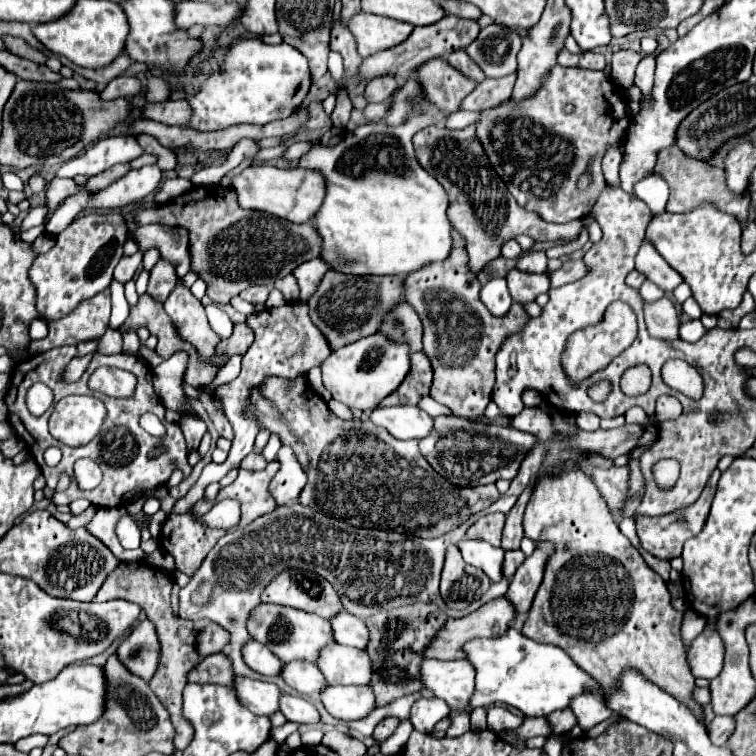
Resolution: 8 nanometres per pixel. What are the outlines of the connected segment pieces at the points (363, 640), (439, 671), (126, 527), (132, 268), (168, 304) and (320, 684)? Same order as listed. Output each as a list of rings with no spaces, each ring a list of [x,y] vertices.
[[[341,612],[335,618],[331,618],[335,642],[343,646],[353,646],[353,648],[365,648],[369,644],[369,628],[363,620],[355,618],[349,612]]]
[[[425,660],[421,666],[421,680],[425,682],[427,690],[431,690],[437,698],[445,700],[451,708],[449,718],[451,725],[446,731],[447,738],[455,738],[469,730],[469,716],[471,716],[471,696],[475,692],[475,668],[469,660]]]
[[[127,516],[127,518],[121,518],[119,522],[117,522],[117,536],[119,536],[119,542],[121,542],[121,546],[123,548],[139,548],[139,544],[141,544],[141,530],[139,530],[139,526]]]
[[[137,252],[137,254],[133,254],[133,256],[123,256],[121,262],[119,262],[117,268],[115,268],[115,280],[121,282],[121,284],[125,284],[127,280],[131,280],[131,278],[135,276],[139,264],[141,264],[141,258],[143,258],[141,252]]]
[[[177,278],[177,286],[165,300],[165,312],[177,324],[181,336],[197,346],[201,358],[211,358],[219,366],[225,364],[227,358],[215,356],[215,342],[219,342],[221,338],[209,328],[201,300],[191,294],[191,290],[183,284],[181,278]]]
[[[305,660],[283,664],[281,676],[291,688],[295,688],[303,696],[317,698],[327,688],[327,678],[323,676],[323,672],[315,664]]]

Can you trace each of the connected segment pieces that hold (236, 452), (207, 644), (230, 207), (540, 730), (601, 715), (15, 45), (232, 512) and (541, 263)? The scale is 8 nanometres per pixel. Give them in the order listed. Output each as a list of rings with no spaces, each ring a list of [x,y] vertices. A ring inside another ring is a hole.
[[[295,302],[281,306],[281,308],[265,308],[253,316],[249,316],[247,326],[253,330],[255,342],[251,344],[251,348],[243,356],[241,374],[235,380],[215,388],[215,396],[221,402],[221,406],[233,424],[233,430],[235,430],[235,438],[233,438],[233,446],[229,450],[229,456],[223,464],[211,462],[206,465],[196,484],[183,498],[176,501],[170,514],[190,512],[198,499],[203,496],[205,487],[213,482],[219,482],[231,468],[239,468],[239,462],[253,450],[253,442],[255,442],[255,436],[259,432],[257,422],[243,416],[243,406],[245,406],[245,398],[247,398],[249,388],[253,384],[259,384],[265,376],[295,378],[301,372],[307,372],[313,366],[319,366],[323,362],[323,358],[327,358],[327,354],[331,352],[327,346],[327,340],[323,338],[319,328],[315,324],[311,324],[311,318],[307,314],[307,306],[299,306]]]
[[[215,622],[205,624],[201,628],[201,636],[199,636],[199,654],[207,656],[207,654],[221,652],[229,644],[229,638],[231,638],[231,634],[223,626],[219,626]]]
[[[217,184],[195,186],[167,204],[141,208],[135,220],[137,224],[161,222],[167,226],[185,226],[189,230],[193,270],[207,282],[207,296],[223,305],[251,284],[273,286],[275,278],[319,256],[323,248],[323,238],[319,238],[315,224],[293,224],[267,212],[241,208],[237,204],[237,192]]]
[[[539,716],[539,718],[525,718],[523,726],[517,728],[519,738],[529,740],[533,736],[549,736],[553,732],[551,722],[547,720],[547,716]]]
[[[599,692],[599,694],[585,694],[581,698],[573,698],[571,700],[571,710],[573,714],[577,716],[579,720],[579,726],[585,730],[589,730],[591,726],[599,724],[601,720],[607,720],[611,718],[615,712],[607,706],[607,700],[605,696]]]
[[[3,36],[3,44],[5,44],[5,48],[7,48],[9,52],[13,52],[15,56],[27,58],[27,60],[37,62],[37,64],[45,64],[45,62],[47,62],[47,56],[45,56],[41,50],[37,50],[37,48],[29,46],[29,44],[27,44],[23,38],[15,38],[15,36]]]
[[[225,499],[217,502],[207,514],[197,516],[197,520],[207,528],[219,528],[219,530],[231,530],[239,524],[241,518],[240,504],[234,499]]]
[[[527,252],[527,254],[523,254],[523,258],[517,260],[517,270],[531,272],[531,274],[545,274],[545,270],[547,270],[545,252]]]

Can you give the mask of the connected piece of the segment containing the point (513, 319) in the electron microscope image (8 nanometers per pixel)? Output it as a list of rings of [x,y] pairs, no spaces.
[[[455,234],[455,250],[451,250],[447,262],[433,262],[405,278],[405,300],[423,320],[423,350],[435,370],[431,396],[463,418],[475,418],[475,414],[485,412],[495,384],[497,346],[507,336],[523,330],[529,320],[529,314],[519,304],[513,304],[507,316],[493,316],[481,302],[479,290],[477,276],[467,272],[467,254],[463,254],[459,234]]]

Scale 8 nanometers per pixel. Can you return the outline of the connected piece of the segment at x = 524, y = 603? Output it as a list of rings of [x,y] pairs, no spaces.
[[[539,542],[535,546],[535,552],[517,568],[515,576],[511,578],[507,598],[513,602],[513,606],[517,606],[517,614],[523,614],[531,608],[531,602],[535,598],[539,582],[543,580],[543,570],[551,558],[551,552],[555,552],[555,544]]]

